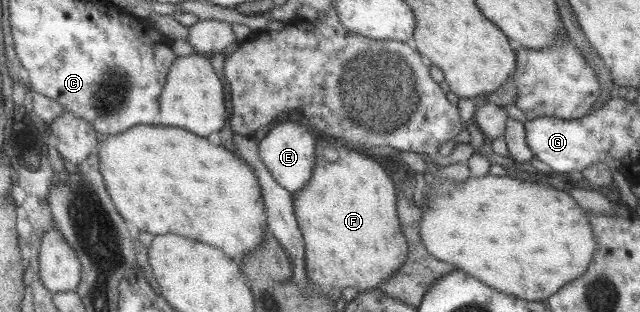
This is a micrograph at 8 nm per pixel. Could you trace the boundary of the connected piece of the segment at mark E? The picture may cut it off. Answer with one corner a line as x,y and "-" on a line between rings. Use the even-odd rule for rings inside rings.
286,120
272,128
259,145
260,159
270,169
272,176
282,187
293,194
300,192
314,177
317,168
318,134
308,124
302,126
297,121

